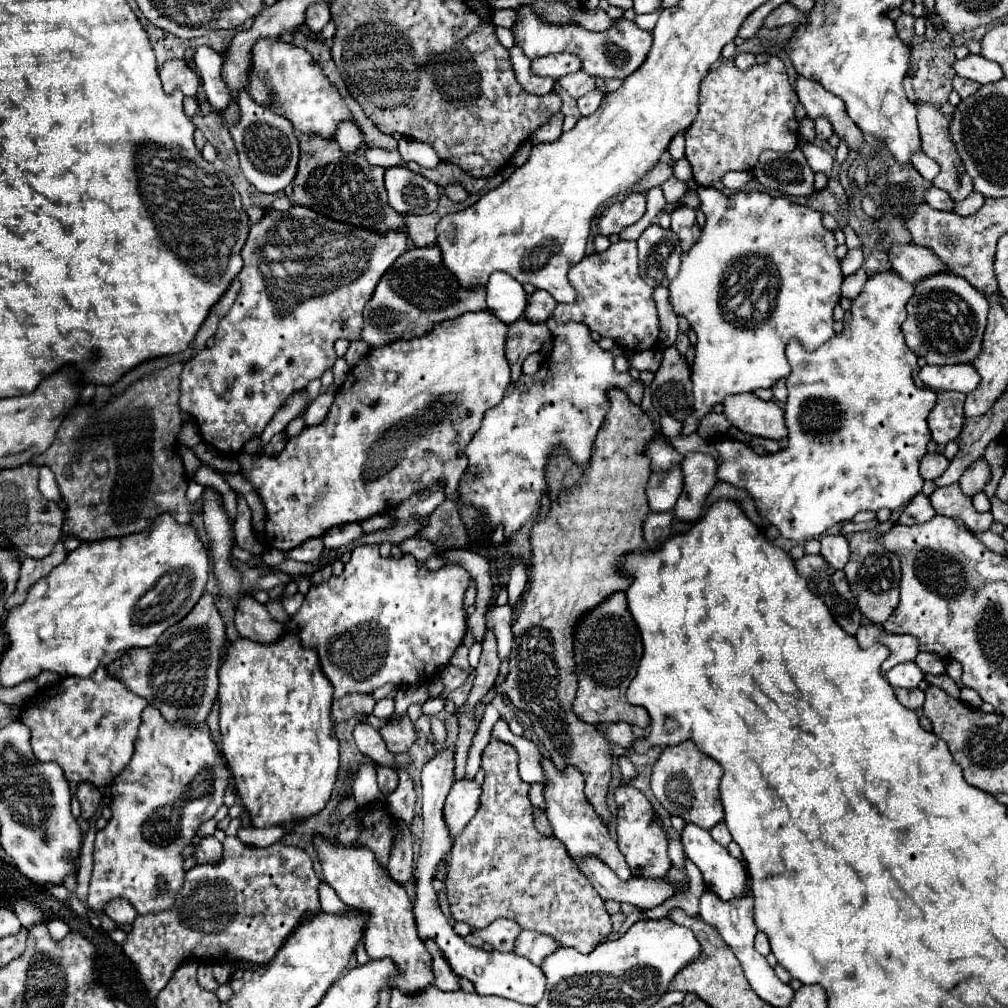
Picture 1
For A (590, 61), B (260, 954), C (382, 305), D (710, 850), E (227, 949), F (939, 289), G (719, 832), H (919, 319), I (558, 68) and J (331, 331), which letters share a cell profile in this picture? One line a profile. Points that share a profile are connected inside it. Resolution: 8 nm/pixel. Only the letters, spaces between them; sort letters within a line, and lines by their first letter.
A
B E
C
D
F H
G
I
J

